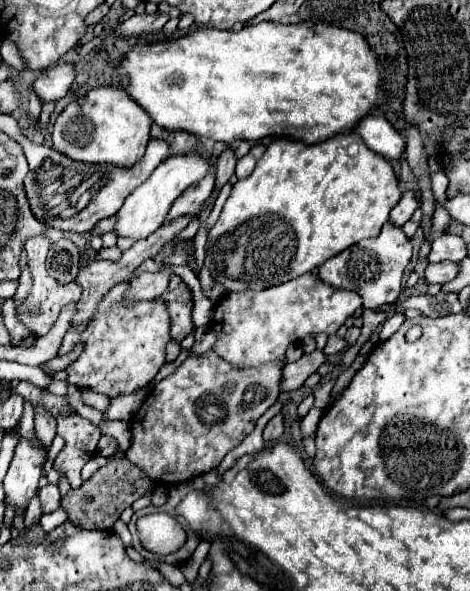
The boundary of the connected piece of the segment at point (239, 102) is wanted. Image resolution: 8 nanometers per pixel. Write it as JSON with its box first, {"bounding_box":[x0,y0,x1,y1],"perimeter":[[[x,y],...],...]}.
{"bounding_box":[116,22,404,160],"perimeter":[[[262,22],[244,26],[240,32],[196,28],[178,40],[136,44],[116,66],[116,74],[122,82],[126,76],[128,84],[124,90],[128,96],[166,130],[184,130],[198,138],[212,138],[226,144],[234,140],[256,142],[266,136],[284,136],[316,144],[344,130],[356,130],[370,150],[382,154],[386,160],[398,160],[404,154],[404,138],[378,110],[372,110],[380,102],[382,72],[382,64],[376,60],[376,54],[368,50],[360,34],[312,22],[290,26]]]}

